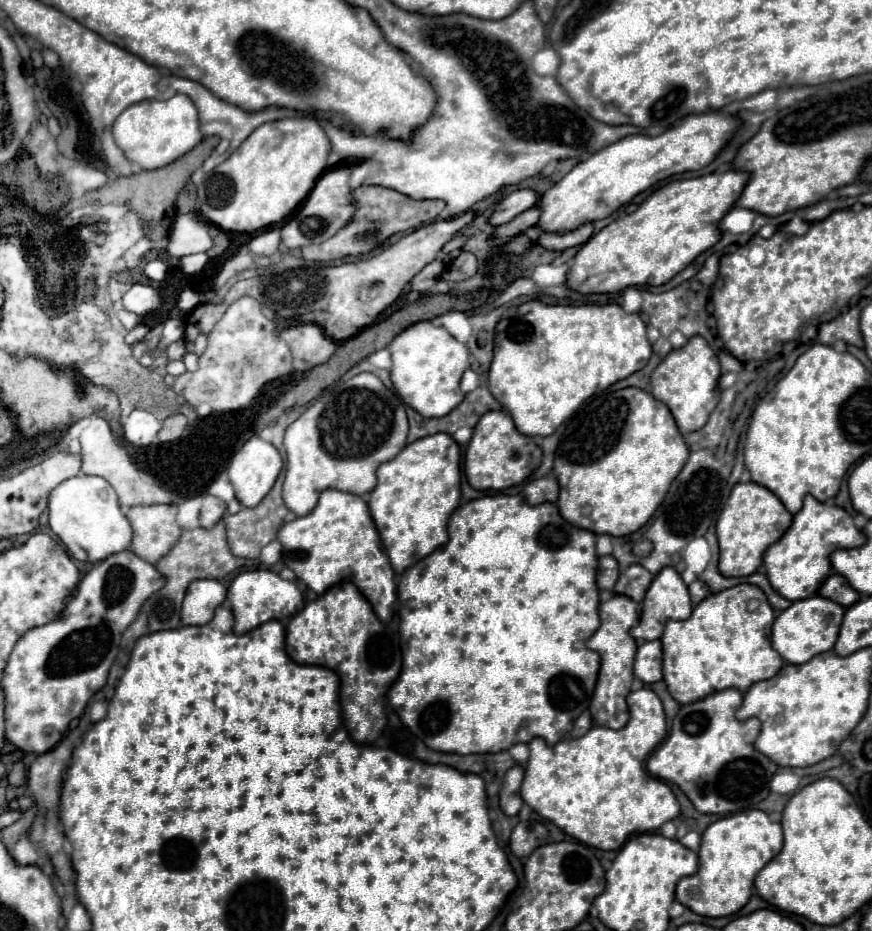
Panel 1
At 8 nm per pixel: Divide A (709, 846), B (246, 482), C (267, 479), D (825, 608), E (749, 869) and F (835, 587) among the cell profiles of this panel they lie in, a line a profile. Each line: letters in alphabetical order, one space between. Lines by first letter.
A E
B C
D
F

